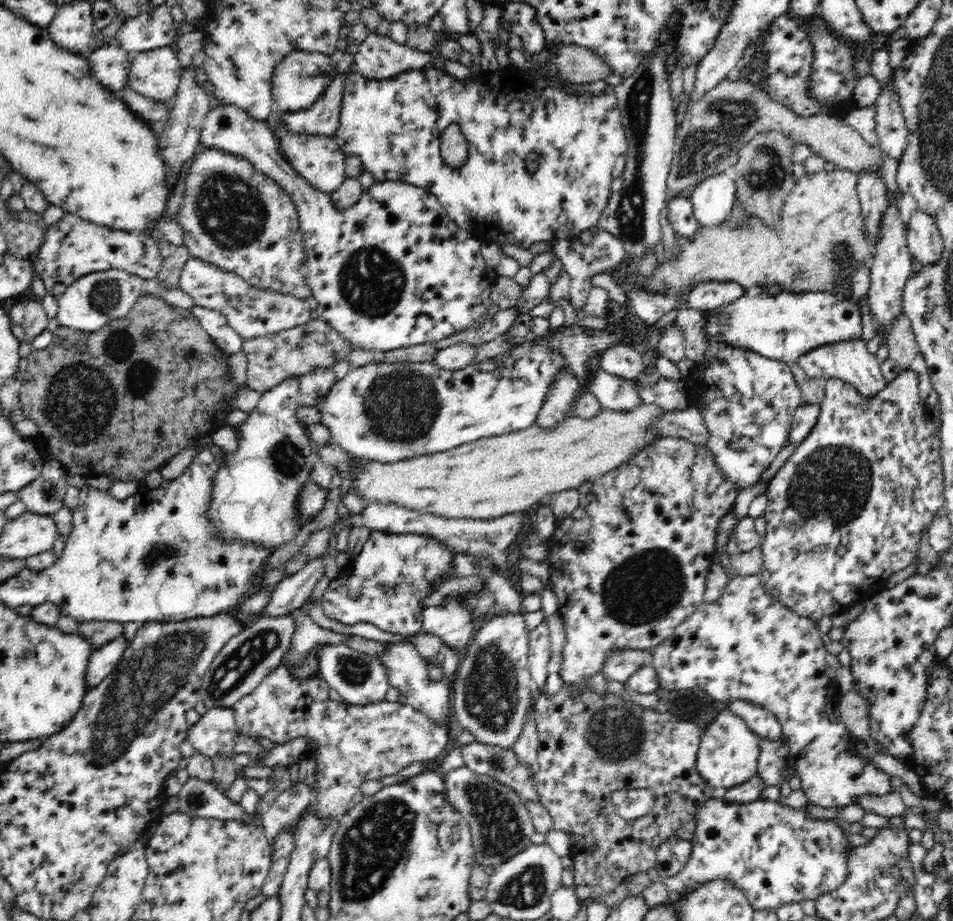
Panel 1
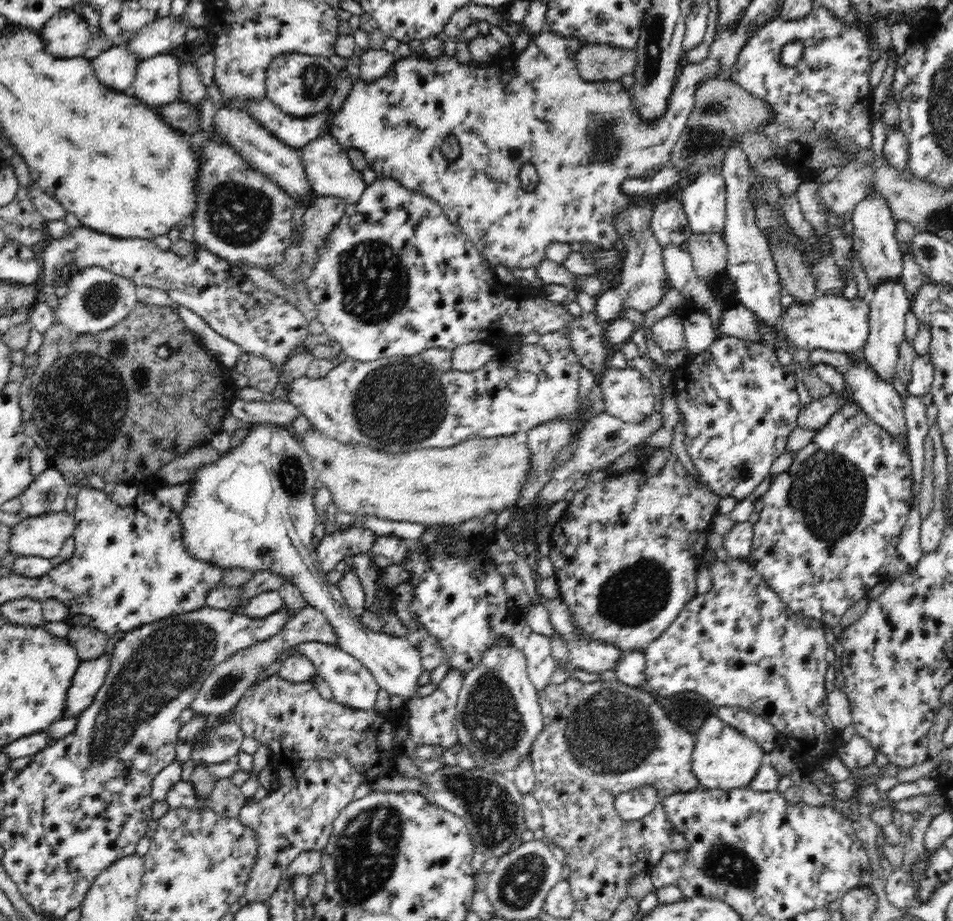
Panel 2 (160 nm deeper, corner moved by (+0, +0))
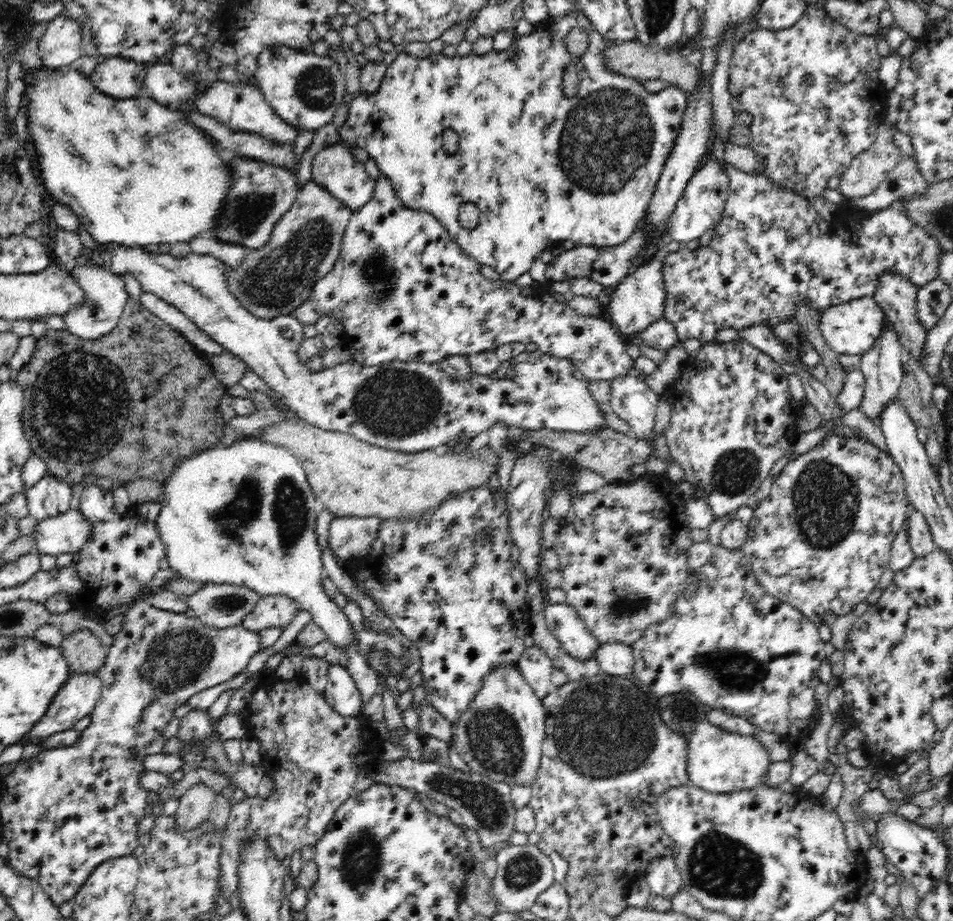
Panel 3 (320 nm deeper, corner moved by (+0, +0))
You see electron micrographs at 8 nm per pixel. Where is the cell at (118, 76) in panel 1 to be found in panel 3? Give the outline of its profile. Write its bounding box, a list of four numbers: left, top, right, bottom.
[88,56,148,100]

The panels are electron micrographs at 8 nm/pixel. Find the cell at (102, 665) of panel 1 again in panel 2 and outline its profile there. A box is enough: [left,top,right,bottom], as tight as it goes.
[58,653,110,719]

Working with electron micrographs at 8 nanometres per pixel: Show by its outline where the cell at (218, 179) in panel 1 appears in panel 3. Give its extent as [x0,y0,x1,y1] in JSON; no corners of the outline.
[215,158,298,248]

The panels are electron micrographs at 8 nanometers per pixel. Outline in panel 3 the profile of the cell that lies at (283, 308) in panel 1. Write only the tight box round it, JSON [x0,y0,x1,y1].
[92,245,606,453]

